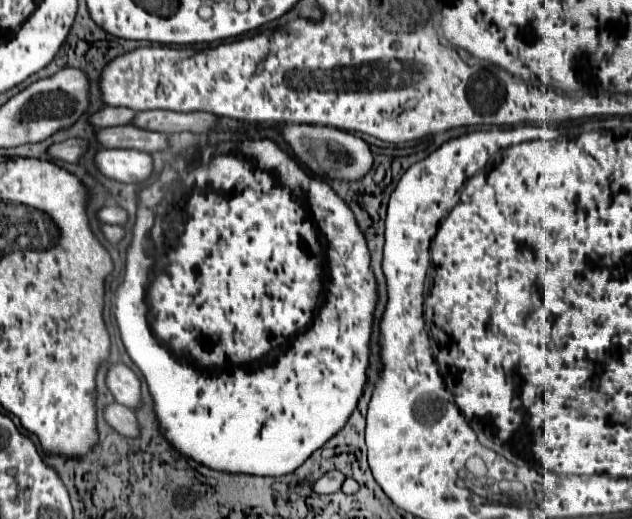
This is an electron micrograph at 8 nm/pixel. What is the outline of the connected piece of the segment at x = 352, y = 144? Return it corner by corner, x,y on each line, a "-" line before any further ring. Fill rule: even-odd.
282,123
280,127
282,127
284,141
290,145
290,153
294,155
294,159
306,165
318,177
330,177
330,179
340,177
346,181
356,181
362,175
366,175
368,169
372,167
372,151
368,143
356,135
350,135
336,127
322,127
322,125

